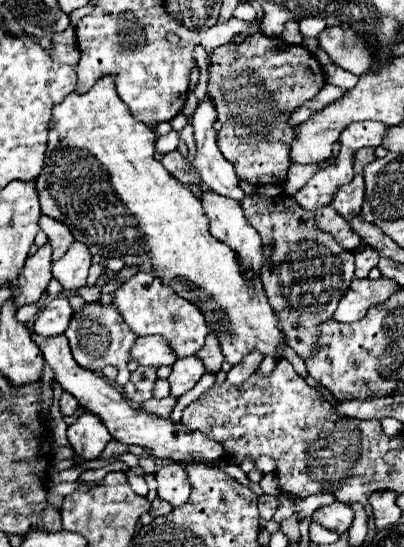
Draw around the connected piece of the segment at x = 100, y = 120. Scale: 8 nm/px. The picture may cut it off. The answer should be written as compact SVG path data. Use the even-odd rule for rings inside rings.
M113 76L99 78L85 94L71 92L63 102L53 106L45 152L47 162L35 180L41 212L67 224L75 240L85 244L91 254L121 258L125 260L125 266L137 266L139 272L151 272L161 278L165 286L171 286L177 296L195 304L203 312L207 328L217 336L223 356L231 366L239 364L255 350L279 360L281 354L277 348L287 346L287 342L283 330L277 328L279 316L267 300L261 278L255 276L253 280L247 280L239 256L227 244L211 236L199 198L195 198L185 184L173 178L163 164L153 158L153 142L153 130L147 124L137 122L119 98Z

